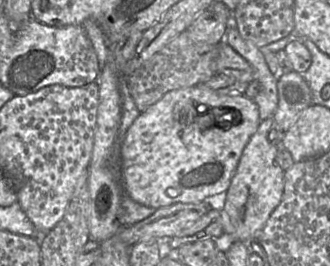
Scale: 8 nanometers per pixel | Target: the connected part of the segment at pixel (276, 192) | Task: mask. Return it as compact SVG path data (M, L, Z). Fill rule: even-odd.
M273 119L261 120L241 155L238 167L226 191L225 208L222 211L227 240L250 243L256 239L272 212L280 204L284 193L284 170L277 161L277 146L269 139Z

